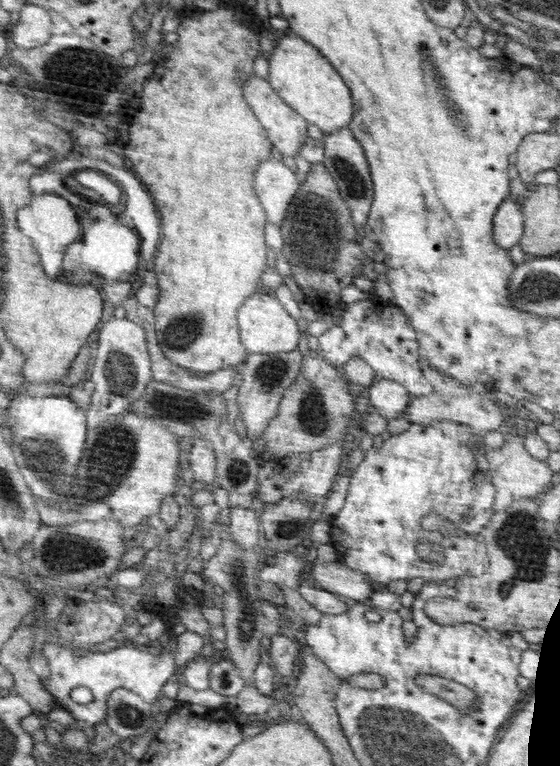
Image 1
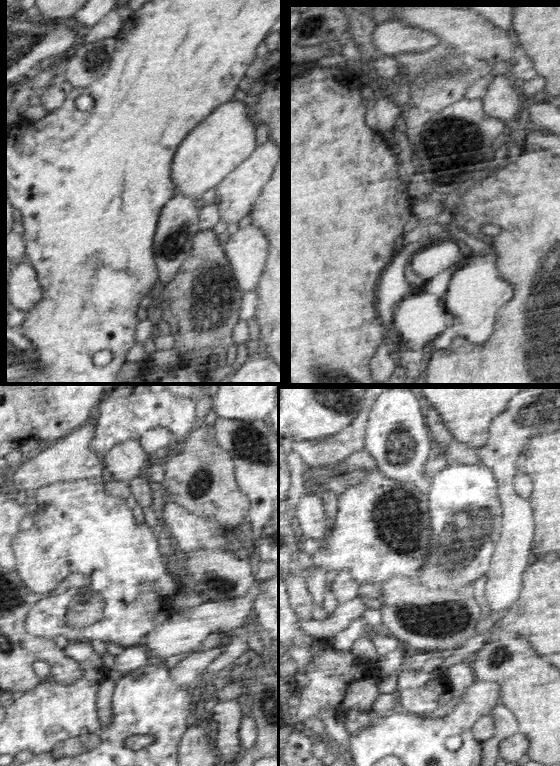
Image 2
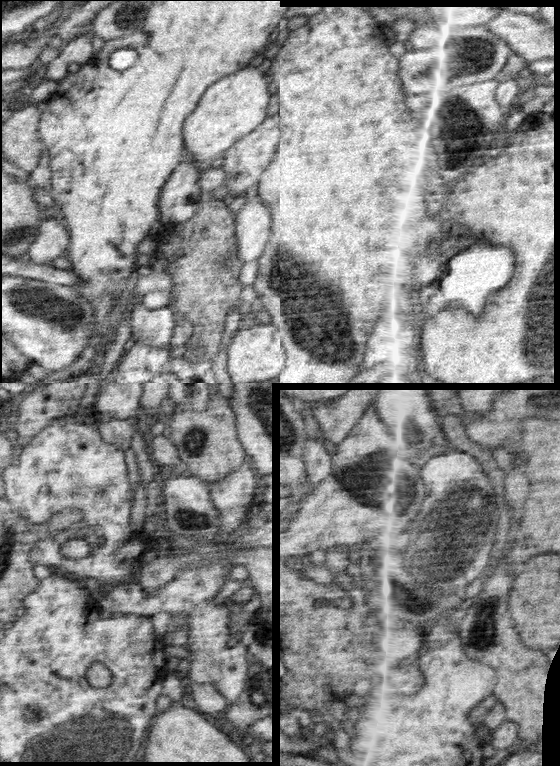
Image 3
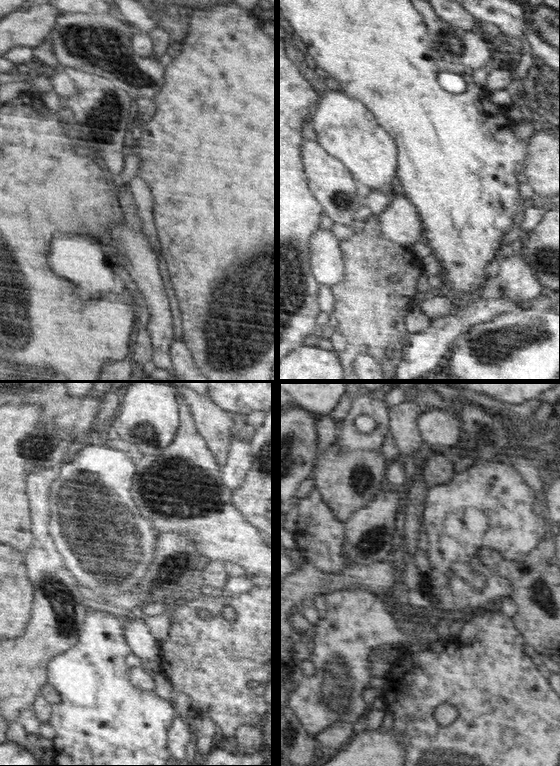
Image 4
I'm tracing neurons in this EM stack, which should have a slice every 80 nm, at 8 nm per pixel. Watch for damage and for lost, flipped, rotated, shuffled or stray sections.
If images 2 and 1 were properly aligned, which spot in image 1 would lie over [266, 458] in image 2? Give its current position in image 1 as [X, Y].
[249, 395]

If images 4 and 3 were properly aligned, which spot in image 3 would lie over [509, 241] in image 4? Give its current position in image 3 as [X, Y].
[63, 214]

